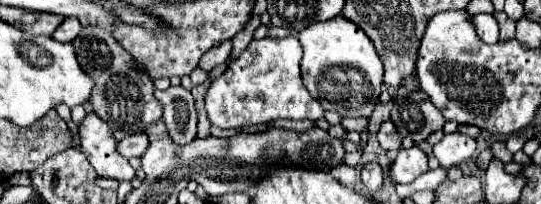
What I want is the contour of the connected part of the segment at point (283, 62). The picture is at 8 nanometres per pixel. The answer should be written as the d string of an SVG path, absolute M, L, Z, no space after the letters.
M295 35L283 39L253 39L247 49L229 65L229 69L211 83L205 93L205 109L211 125L235 129L241 125L257 125L275 119L311 119L323 117L323 107L301 83L299 73L301 45Z

